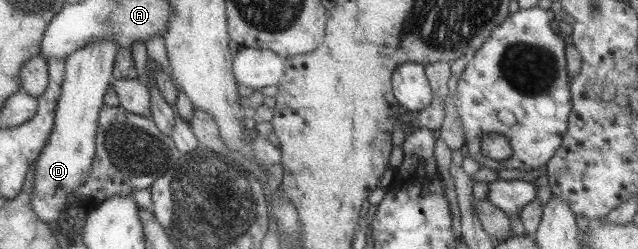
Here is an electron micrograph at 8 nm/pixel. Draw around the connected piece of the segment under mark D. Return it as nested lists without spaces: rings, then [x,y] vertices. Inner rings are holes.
[[[102,38],[68,54],[64,60],[64,77],[54,112],[53,128],[38,158],[34,160],[30,207],[39,220],[57,220],[65,207],[67,194],[86,182],[95,153],[95,137],[105,91],[111,84],[113,59],[119,47]]]

